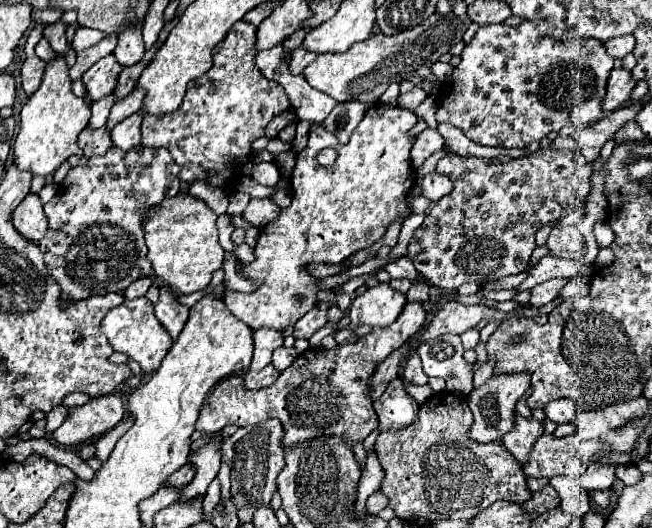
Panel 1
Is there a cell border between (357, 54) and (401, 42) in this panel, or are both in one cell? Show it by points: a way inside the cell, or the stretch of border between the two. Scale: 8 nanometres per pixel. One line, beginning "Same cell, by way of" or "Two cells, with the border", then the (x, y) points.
Same cell, by way of (378, 51)

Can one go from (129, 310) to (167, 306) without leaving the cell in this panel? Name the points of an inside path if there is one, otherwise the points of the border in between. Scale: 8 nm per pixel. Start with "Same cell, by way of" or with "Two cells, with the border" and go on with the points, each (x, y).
Two cells, with the border (154, 304), (154, 311), (158, 321), (164, 326), (164, 329), (166, 329), (168, 335), (174, 341)

